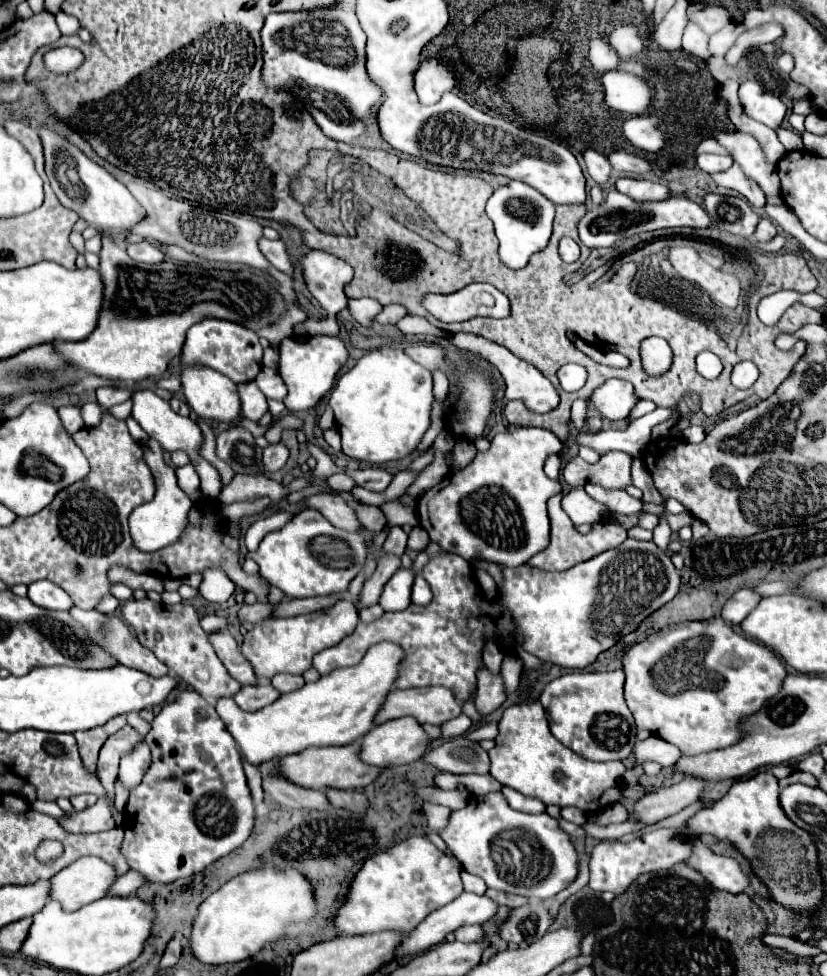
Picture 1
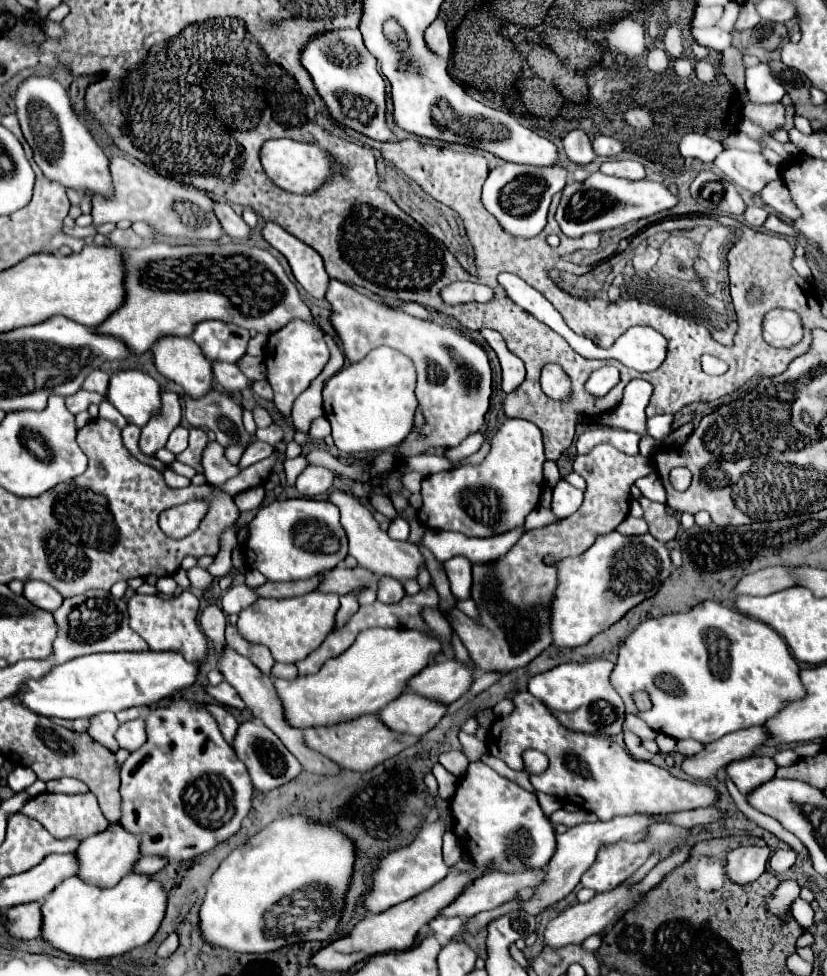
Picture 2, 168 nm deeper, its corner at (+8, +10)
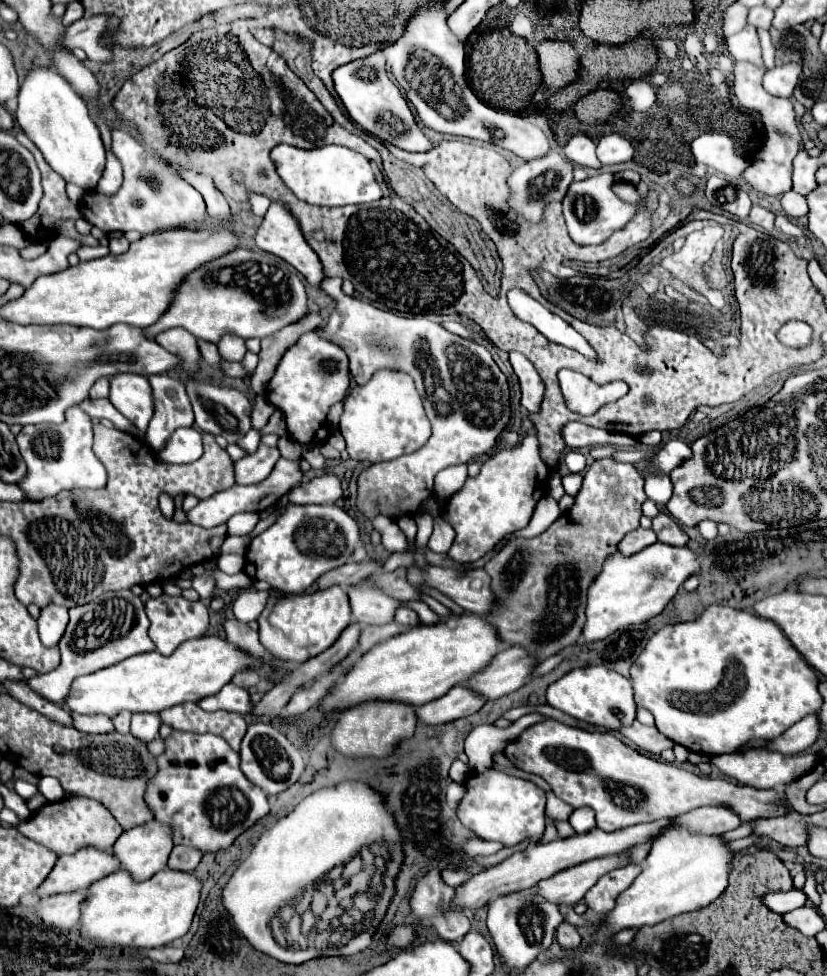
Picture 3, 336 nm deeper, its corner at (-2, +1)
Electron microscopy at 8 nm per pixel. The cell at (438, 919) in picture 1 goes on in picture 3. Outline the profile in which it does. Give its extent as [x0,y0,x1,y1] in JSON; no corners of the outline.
[538,855,632,905]

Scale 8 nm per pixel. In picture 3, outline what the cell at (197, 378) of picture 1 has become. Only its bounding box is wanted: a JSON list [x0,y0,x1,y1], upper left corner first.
[154,327,200,377]

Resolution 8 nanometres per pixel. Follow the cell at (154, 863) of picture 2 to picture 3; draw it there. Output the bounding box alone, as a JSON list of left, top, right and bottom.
[168,845,202,871]

